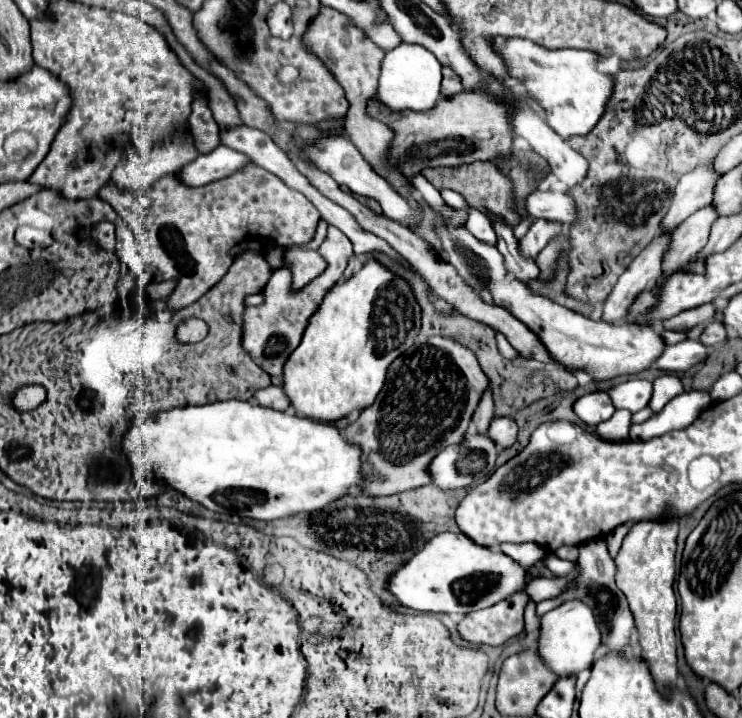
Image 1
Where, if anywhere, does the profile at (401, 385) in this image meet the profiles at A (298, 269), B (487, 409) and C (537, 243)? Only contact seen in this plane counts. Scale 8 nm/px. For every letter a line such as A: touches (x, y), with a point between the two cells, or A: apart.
A: apart
B: touches (479, 401)
C: apart

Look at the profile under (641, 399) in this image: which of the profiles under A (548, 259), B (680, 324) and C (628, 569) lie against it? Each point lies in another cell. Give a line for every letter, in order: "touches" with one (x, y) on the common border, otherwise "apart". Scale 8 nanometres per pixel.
A: apart
B: apart
C: apart

